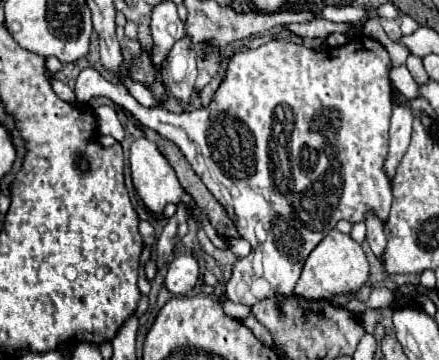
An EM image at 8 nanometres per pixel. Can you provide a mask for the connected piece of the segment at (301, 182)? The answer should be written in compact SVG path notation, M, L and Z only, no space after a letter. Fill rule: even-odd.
M359 36L345 46L323 50L311 50L303 44L285 40L269 40L255 50L241 50L231 58L227 74L207 108L183 114L173 114L163 106L143 108L123 84L105 80L91 66L77 76L75 100L87 102L93 96L107 96L129 110L141 124L153 128L181 148L197 176L227 210L241 238L251 244L249 256L233 262L233 274L225 294L231 302L253 306L275 294L291 294L301 276L305 258L339 220L351 224L363 222L369 210L377 212L381 222L387 220L391 208L391 182L383 172L383 162L387 158L389 118L393 108L389 70L391 58L387 48L369 36Z

